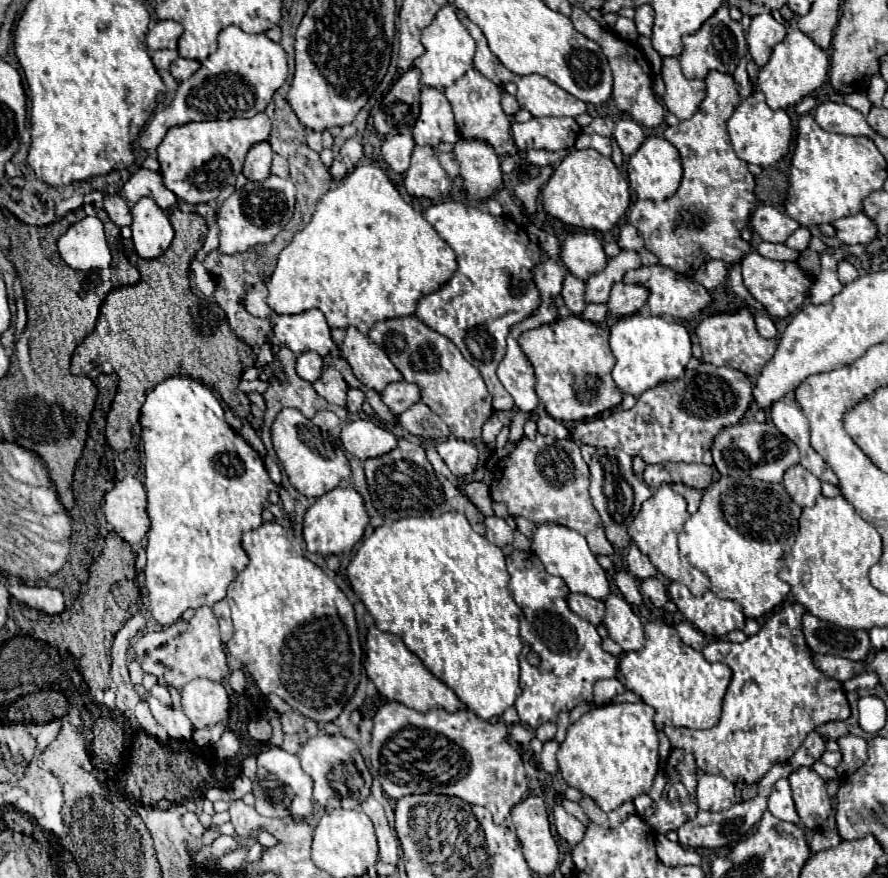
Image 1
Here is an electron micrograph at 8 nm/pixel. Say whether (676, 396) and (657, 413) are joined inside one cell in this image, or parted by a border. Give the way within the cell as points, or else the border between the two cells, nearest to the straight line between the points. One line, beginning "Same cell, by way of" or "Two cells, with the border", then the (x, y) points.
Same cell, by way of (664, 403)

